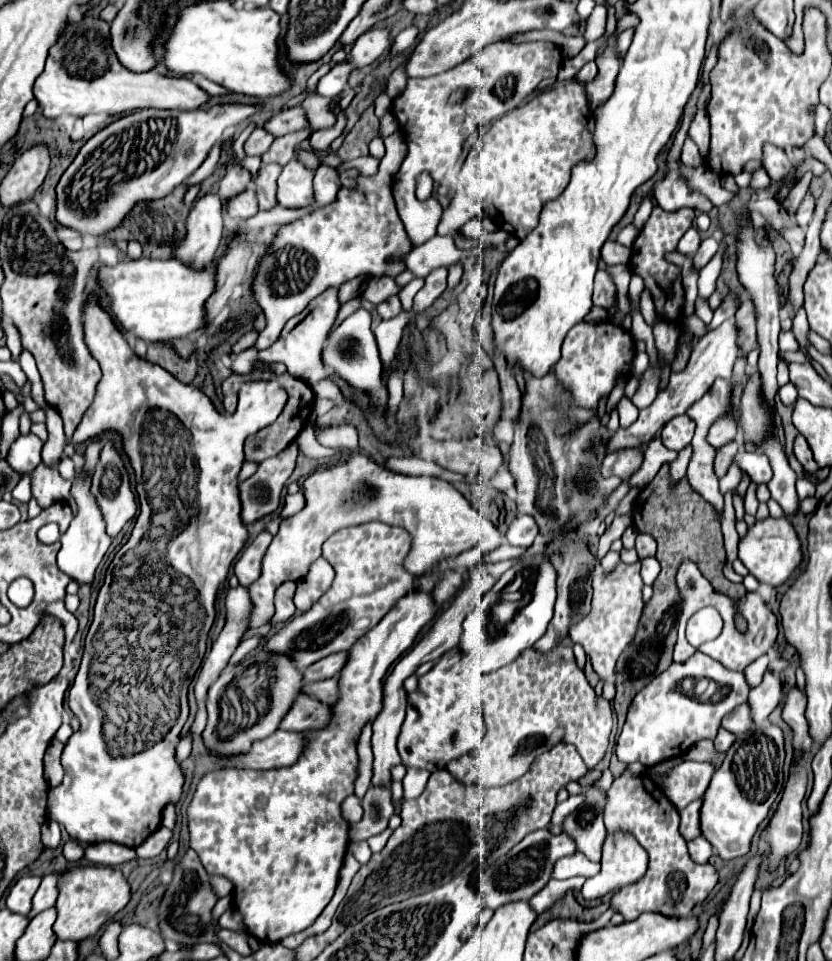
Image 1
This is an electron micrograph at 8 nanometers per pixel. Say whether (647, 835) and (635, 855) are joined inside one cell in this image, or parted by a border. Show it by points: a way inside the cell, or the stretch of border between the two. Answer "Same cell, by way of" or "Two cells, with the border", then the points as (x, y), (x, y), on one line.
Two cells, with the border (607, 831), (611, 833), (616, 833), (616, 831), (631, 833), (646, 850), (649, 859), (648, 870), (640, 880), (614, 892)

